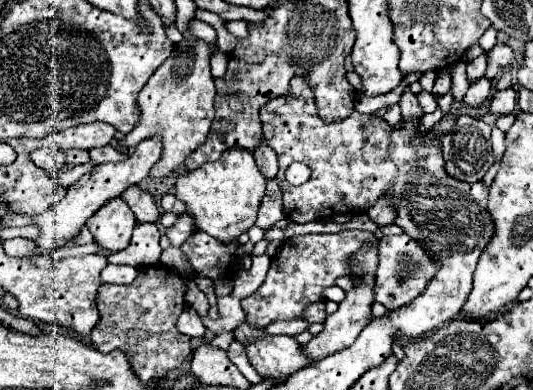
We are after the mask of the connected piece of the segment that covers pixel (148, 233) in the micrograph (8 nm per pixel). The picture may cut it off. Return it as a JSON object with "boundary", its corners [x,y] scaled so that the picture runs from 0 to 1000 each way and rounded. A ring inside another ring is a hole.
{"boundary":[[[257,574],[250,590],[246,626],[216,651],[205,651],[201,667],[208,677],[238,677],[253,687],[283,682],[298,672],[302,631],[298,631],[298,585],[291,574]]]}

